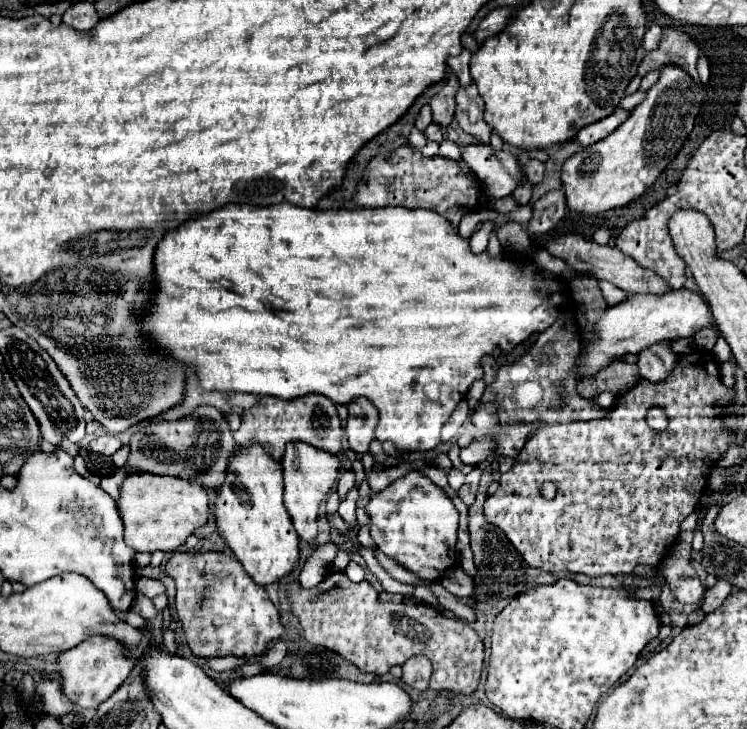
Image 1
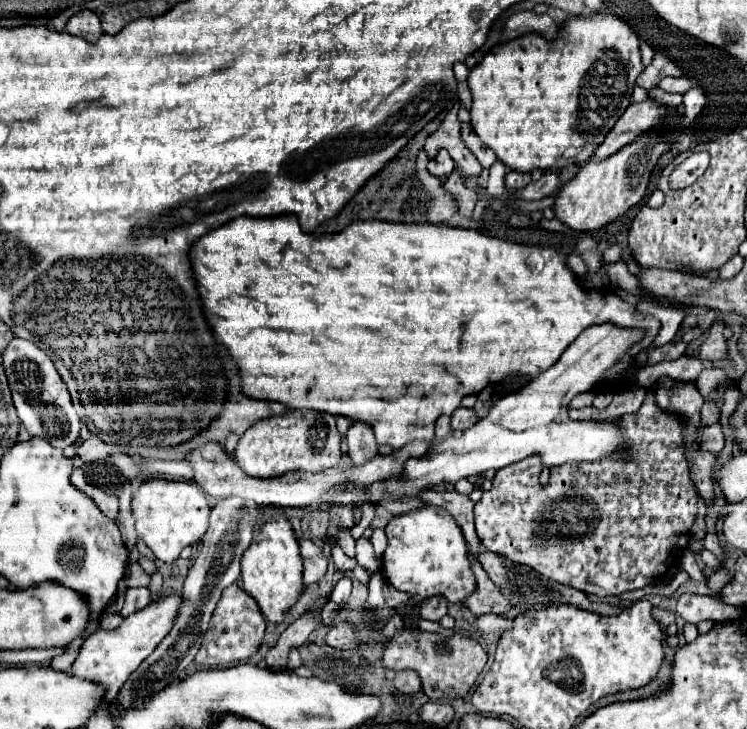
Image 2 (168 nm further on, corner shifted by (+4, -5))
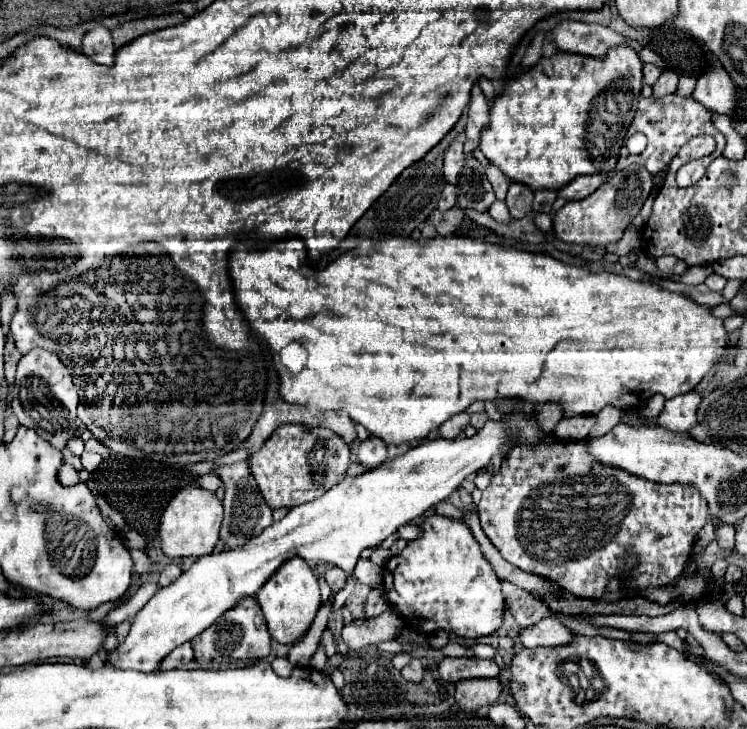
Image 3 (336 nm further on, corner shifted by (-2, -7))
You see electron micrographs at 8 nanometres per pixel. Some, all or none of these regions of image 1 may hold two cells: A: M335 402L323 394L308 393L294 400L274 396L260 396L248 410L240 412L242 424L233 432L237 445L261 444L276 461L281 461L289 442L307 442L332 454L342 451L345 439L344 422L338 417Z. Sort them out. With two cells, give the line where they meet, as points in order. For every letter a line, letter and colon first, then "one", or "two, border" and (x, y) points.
A: one

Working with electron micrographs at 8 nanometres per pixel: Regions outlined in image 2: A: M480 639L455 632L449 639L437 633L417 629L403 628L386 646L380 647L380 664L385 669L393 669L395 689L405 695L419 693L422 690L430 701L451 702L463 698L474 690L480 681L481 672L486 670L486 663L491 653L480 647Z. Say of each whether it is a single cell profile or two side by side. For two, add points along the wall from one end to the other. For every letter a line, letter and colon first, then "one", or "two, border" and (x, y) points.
A: two, border (396, 671), (405, 668), (413, 670), (419, 676), (422, 689)

